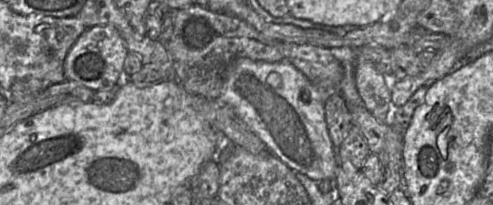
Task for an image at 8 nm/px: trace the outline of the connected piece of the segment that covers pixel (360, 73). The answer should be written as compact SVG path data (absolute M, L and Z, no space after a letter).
M356 58L355 79L357 90L368 111L380 122L386 123L391 106L391 92L382 73L371 63Z

